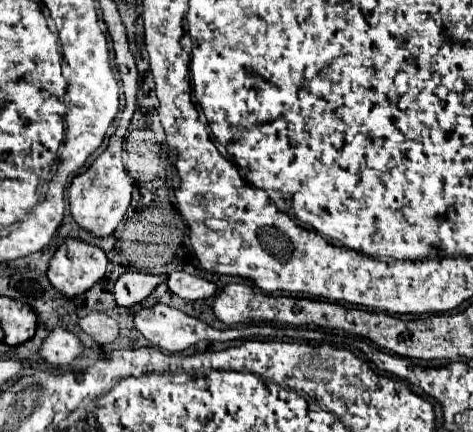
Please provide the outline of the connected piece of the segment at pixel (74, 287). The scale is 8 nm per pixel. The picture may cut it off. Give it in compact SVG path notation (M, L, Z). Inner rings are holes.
M71 238L51 258L47 278L59 294L71 300L97 284L105 276L105 268L107 258L101 248Z

